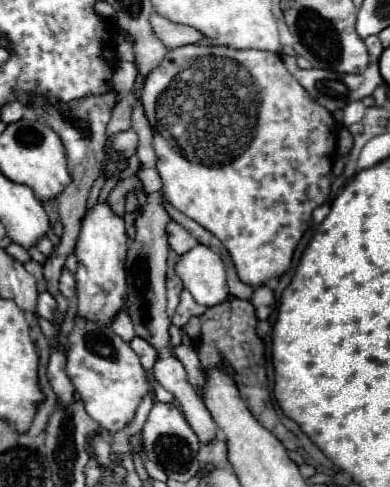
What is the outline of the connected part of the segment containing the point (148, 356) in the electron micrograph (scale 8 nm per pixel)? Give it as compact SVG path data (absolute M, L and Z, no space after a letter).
M134 338L134 340L130 342L130 346L132 346L132 350L138 354L144 370L152 370L152 366L154 366L154 356L156 356L154 348L150 348L150 344L146 344L142 338Z

